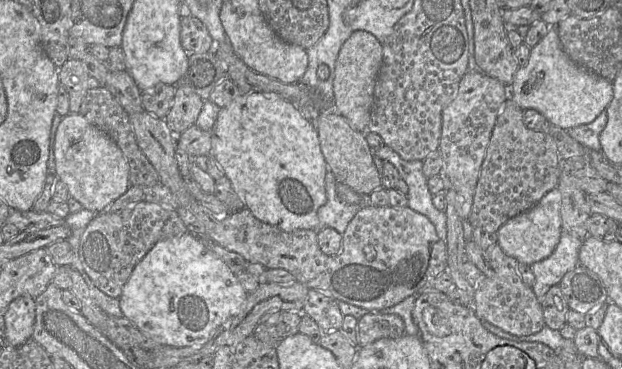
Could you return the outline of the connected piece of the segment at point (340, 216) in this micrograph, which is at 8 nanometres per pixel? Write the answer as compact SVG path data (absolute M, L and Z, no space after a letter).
M328 168L325 177L327 201L318 209L317 215L321 228L334 228L343 235L350 221L364 205L348 204L341 200L336 192L336 184L336 177Z

